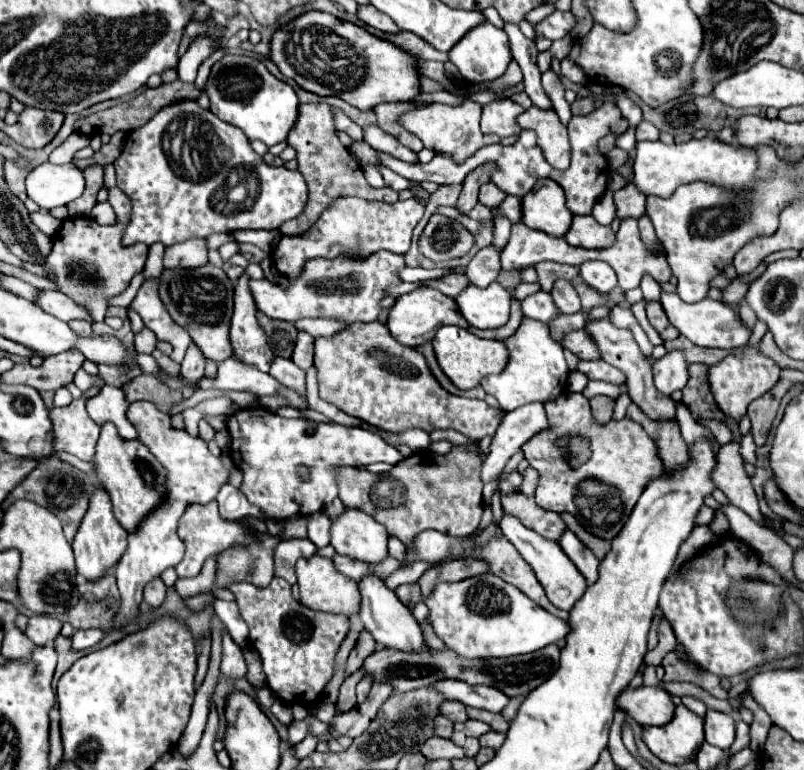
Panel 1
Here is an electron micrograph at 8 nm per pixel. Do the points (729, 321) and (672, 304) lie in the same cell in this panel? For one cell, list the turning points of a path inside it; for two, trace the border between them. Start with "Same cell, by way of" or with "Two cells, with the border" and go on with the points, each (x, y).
Same cell, by way of (700, 320)

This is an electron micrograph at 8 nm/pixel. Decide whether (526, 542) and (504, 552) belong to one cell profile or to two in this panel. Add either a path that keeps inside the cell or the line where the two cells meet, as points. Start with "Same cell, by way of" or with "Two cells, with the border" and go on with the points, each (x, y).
Two cells, with the border (502, 536), (511, 541), (511, 544), (521, 553), (522, 559), (525, 559), (526, 563), (529, 563), (533, 570)

